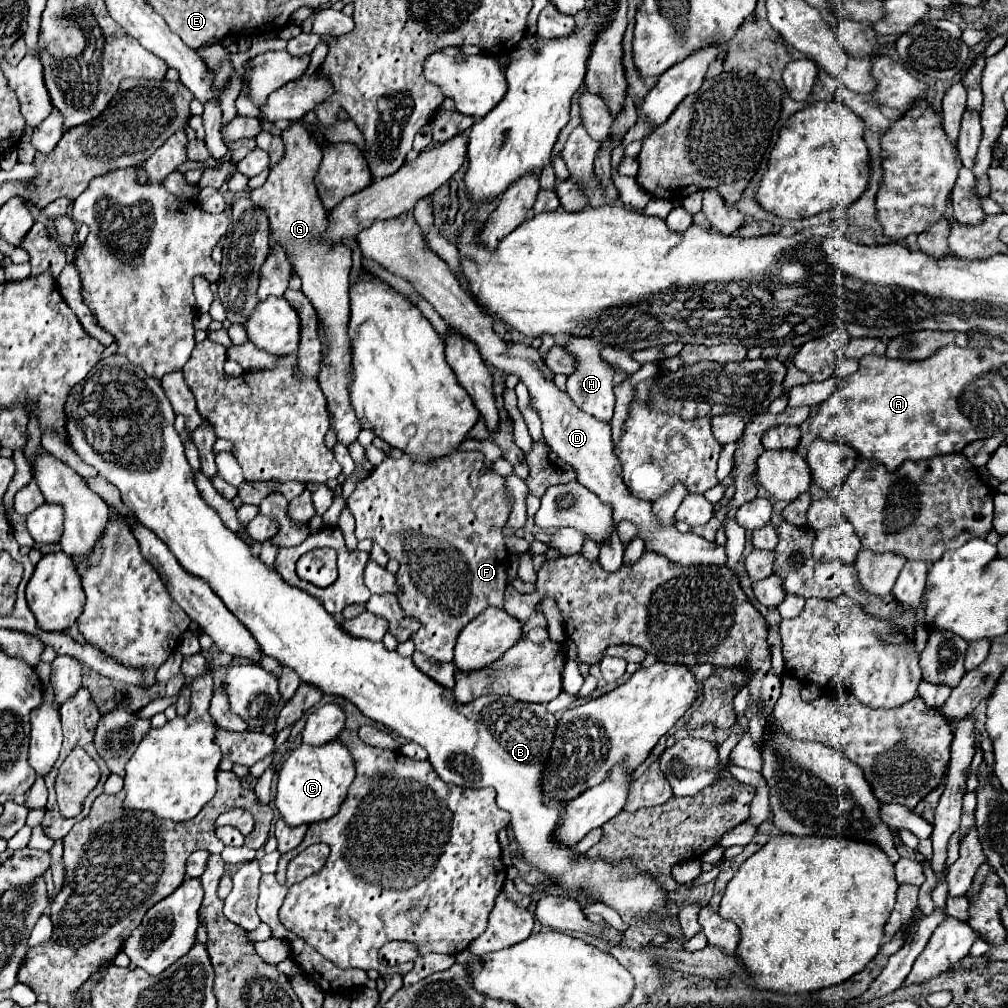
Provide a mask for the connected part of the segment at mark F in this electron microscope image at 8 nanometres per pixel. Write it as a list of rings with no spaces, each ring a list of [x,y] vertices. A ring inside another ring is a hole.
[[[455,451],[447,457],[441,457],[441,459],[435,459],[431,463],[419,463],[419,461],[411,461],[411,457],[401,457],[401,459],[393,459],[393,457],[385,457],[381,465],[377,465],[369,477],[365,477],[357,489],[353,491],[353,495],[347,499],[347,509],[351,511],[351,515],[355,517],[355,535],[359,537],[359,541],[363,539],[371,539],[373,543],[381,545],[385,549],[385,553],[389,555],[389,559],[395,559],[399,563],[399,571],[395,575],[395,581],[399,585],[399,591],[397,591],[397,599],[399,599],[399,605],[401,609],[417,619],[423,627],[411,635],[411,641],[415,643],[415,649],[425,653],[427,657],[435,659],[435,661],[451,661],[453,659],[453,647],[455,647],[455,639],[459,635],[459,631],[473,619],[479,615],[479,611],[483,611],[485,607],[493,605],[493,607],[499,607],[503,609],[503,591],[507,587],[507,547],[505,547],[505,539],[501,535],[501,529],[509,517],[509,501],[505,499],[505,493],[503,493],[503,483],[505,479],[497,473],[493,473],[491,469],[481,475],[481,467],[483,467],[483,453],[481,451]]]

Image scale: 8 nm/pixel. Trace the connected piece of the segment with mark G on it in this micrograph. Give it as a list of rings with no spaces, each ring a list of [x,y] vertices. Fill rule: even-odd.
[[[293,121],[287,129],[283,129],[281,139],[285,143],[285,153],[271,167],[265,185],[251,189],[251,201],[255,203],[255,207],[263,209],[265,215],[269,217],[269,225],[271,225],[275,241],[285,245],[289,261],[303,281],[303,293],[311,299],[311,303],[315,305],[319,313],[319,331],[321,331],[321,337],[327,339],[329,343],[329,353],[325,353],[329,367],[321,367],[319,385],[327,399],[327,407],[331,411],[337,439],[345,445],[351,445],[361,431],[361,425],[357,423],[359,419],[355,417],[355,411],[349,401],[349,391],[347,391],[347,383],[351,381],[351,369],[349,369],[351,353],[347,351],[349,349],[347,321],[349,321],[351,249],[341,245],[337,245],[337,249],[327,249],[321,239],[327,227],[327,215],[315,189],[319,161],[323,159],[323,151],[319,143],[309,135],[309,131],[305,129],[301,121]],[[341,413],[345,415],[343,421],[339,417]]]

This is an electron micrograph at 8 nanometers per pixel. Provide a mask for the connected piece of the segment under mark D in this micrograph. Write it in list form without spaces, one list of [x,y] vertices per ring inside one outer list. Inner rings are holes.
[[[411,211],[403,213],[401,218],[375,221],[371,227],[367,227],[367,231],[361,231],[357,235],[357,241],[363,257],[377,261],[387,271],[407,279],[435,307],[435,311],[447,321],[447,325],[455,327],[459,333],[463,333],[463,337],[473,341],[479,347],[483,361],[505,373],[515,373],[519,377],[531,393],[531,407],[539,413],[543,421],[545,443],[563,463],[569,463],[575,469],[577,481],[581,485],[591,489],[605,505],[611,505],[615,523],[619,521],[635,523],[639,529],[639,537],[645,541],[647,551],[661,553],[673,563],[727,567],[727,553],[721,545],[711,543],[695,533],[679,533],[675,525],[659,525],[659,517],[655,517],[651,503],[631,497],[631,491],[623,485],[623,469],[613,451],[609,423],[603,423],[577,409],[573,401],[567,397],[567,393],[563,393],[553,385],[551,369],[547,369],[547,365],[539,367],[537,349],[525,343],[509,345],[493,331],[491,317],[487,315],[487,311],[483,311],[483,307],[473,297],[463,293],[455,275],[449,271],[447,263],[435,253],[423,249],[421,227],[415,223]]]

